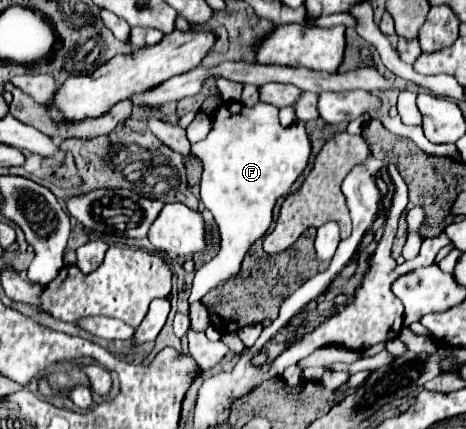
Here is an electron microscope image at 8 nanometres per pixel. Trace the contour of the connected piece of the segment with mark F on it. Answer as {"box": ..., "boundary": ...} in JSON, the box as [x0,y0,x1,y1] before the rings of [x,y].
{"box":[189,103,311,304],"boundary":[[[223,103],[213,117],[211,133],[191,147],[191,153],[203,161],[201,201],[215,217],[221,249],[196,271],[189,304],[201,300],[207,291],[239,273],[247,249],[269,229],[275,201],[289,193],[291,185],[307,165],[311,143],[303,123],[281,127],[277,113],[279,109],[267,103],[257,103],[253,107]]]}

